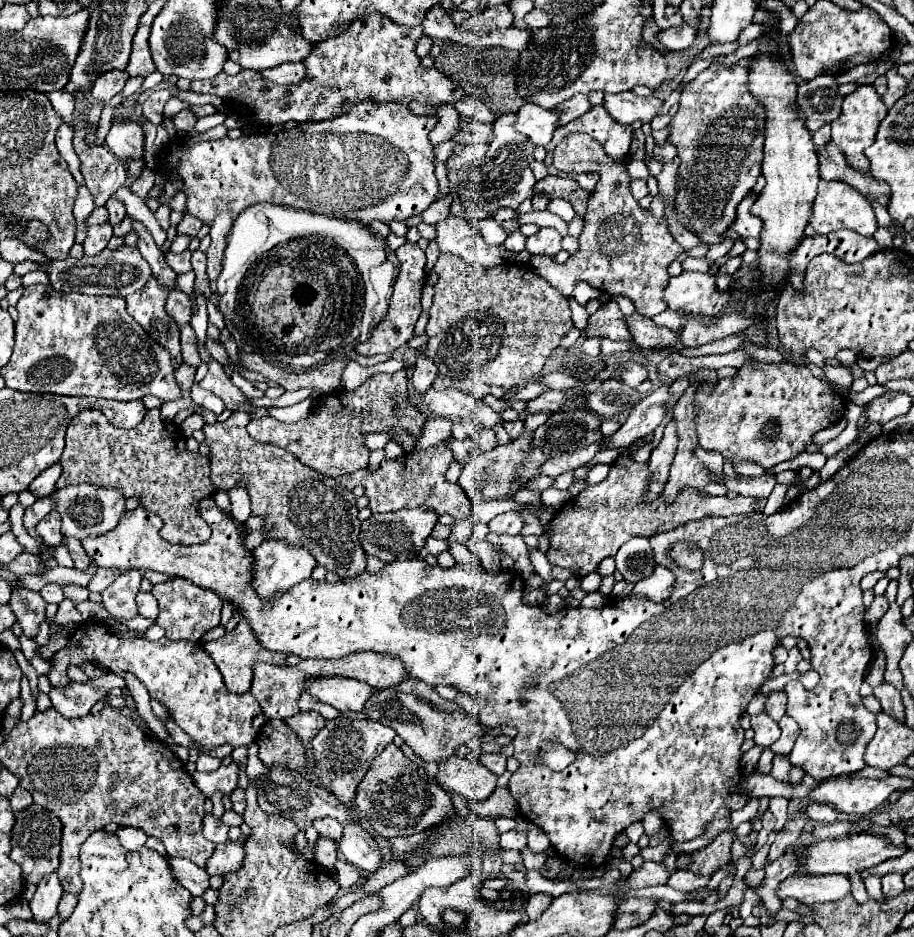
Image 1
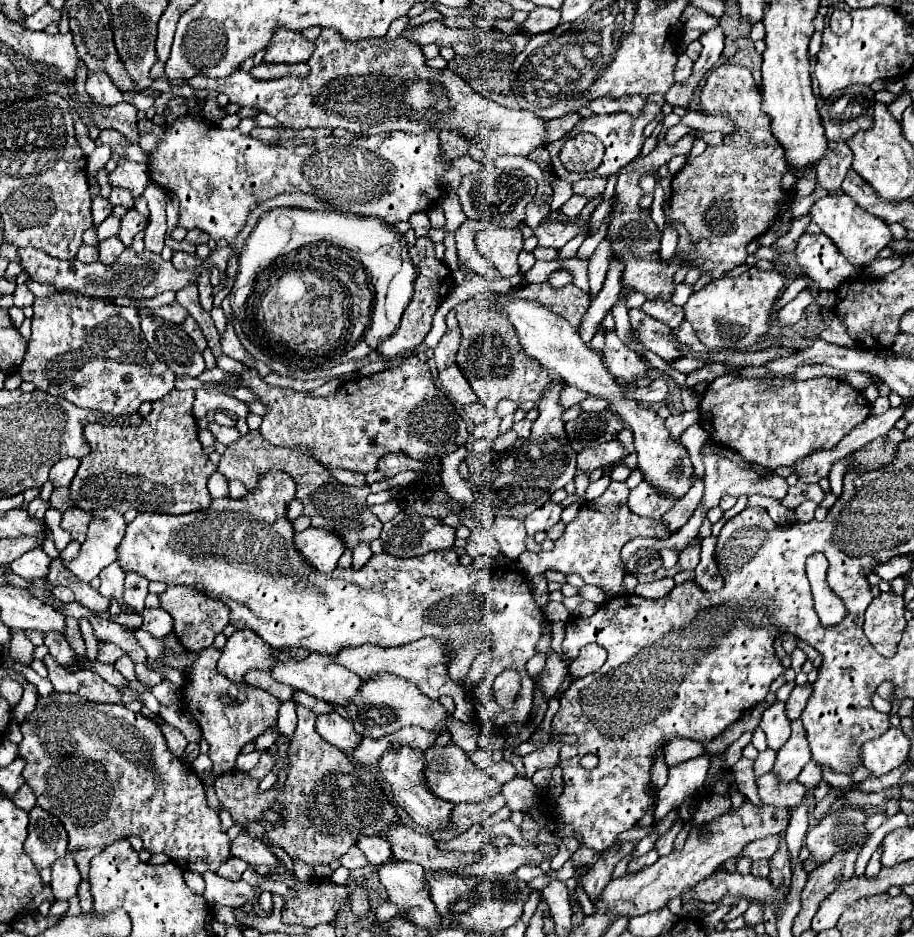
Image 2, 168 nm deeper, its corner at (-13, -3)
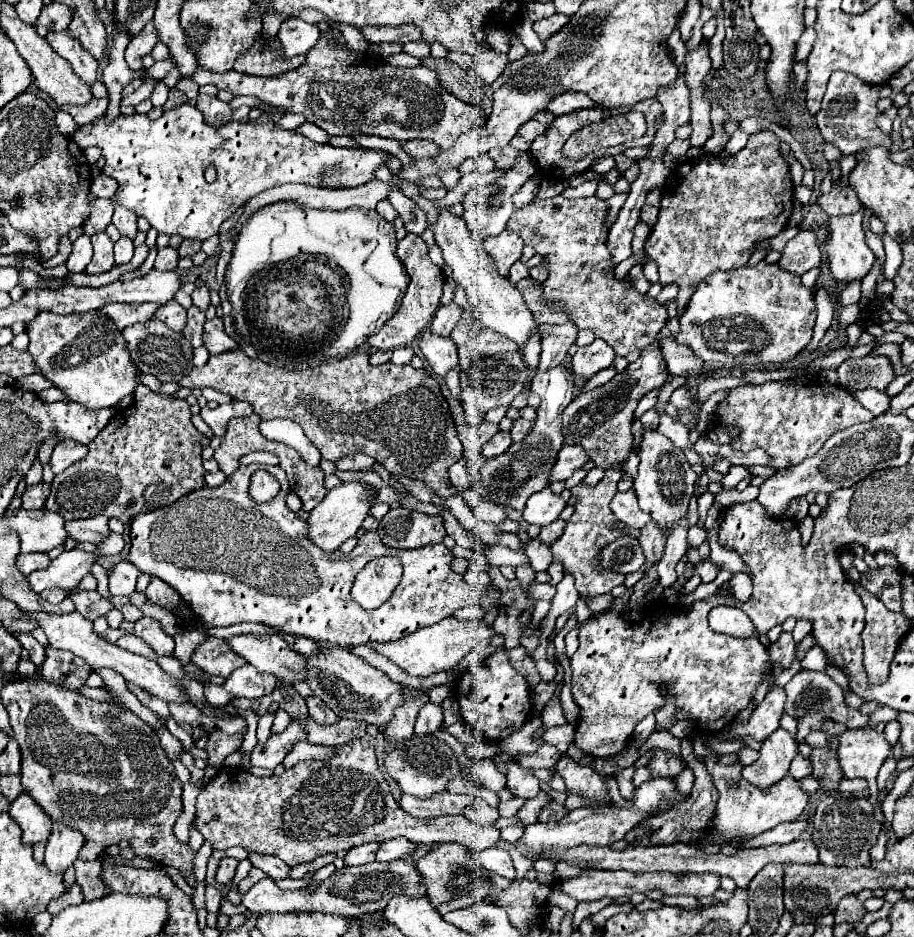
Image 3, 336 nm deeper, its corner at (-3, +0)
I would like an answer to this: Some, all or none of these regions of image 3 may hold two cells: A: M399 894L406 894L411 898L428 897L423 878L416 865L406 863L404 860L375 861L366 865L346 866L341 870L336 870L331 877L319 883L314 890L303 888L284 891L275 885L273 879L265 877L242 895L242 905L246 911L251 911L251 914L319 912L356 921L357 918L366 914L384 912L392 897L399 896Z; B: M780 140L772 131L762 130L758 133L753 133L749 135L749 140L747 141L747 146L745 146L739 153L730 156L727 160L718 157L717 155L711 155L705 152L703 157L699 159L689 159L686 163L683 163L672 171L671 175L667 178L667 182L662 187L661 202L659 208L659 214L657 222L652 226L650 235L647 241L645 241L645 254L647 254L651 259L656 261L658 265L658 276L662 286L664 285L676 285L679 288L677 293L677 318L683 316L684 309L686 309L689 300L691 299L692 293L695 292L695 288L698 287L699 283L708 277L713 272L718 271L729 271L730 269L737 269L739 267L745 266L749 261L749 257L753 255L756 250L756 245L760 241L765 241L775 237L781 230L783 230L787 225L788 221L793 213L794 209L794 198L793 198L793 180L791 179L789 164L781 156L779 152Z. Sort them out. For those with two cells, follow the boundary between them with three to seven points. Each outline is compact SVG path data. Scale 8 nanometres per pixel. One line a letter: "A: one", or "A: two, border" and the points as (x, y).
A: one
B: one

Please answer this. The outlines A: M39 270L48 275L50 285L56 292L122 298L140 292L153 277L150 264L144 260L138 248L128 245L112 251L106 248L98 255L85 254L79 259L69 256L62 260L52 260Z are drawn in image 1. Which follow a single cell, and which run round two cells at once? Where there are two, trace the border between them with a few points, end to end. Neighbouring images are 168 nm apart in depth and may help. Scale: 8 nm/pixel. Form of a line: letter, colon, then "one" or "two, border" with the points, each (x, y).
A: one

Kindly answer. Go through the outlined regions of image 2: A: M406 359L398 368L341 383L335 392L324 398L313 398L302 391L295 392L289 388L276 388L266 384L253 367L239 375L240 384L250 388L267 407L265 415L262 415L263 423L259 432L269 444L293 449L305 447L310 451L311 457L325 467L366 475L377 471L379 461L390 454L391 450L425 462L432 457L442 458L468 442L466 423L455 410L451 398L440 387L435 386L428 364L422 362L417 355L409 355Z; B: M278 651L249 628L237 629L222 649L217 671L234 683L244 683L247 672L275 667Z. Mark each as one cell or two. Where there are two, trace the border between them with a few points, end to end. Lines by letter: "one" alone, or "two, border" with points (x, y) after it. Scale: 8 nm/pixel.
A: one
B: one

